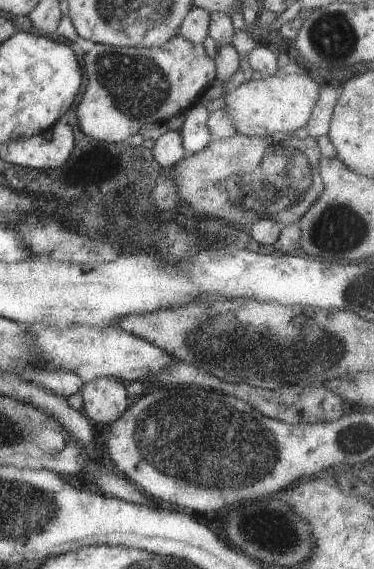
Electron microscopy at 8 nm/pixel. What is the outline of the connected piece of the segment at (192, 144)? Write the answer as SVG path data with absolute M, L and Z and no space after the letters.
M198 102L182 114L185 121L180 131L182 146L184 150L187 150L187 154L203 150L214 139L206 124L210 114L206 105L201 105Z

